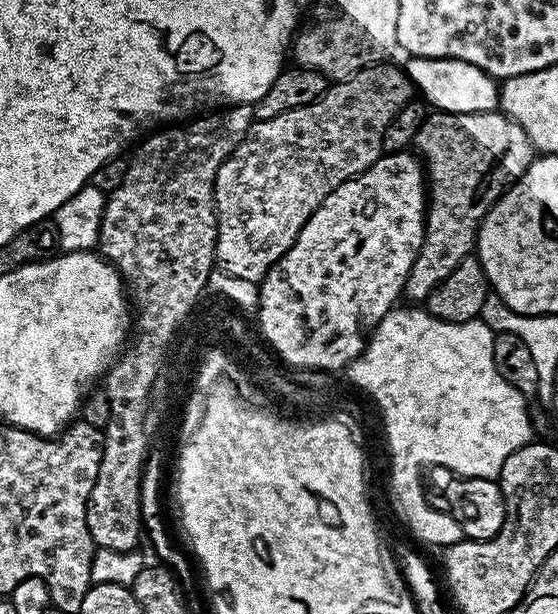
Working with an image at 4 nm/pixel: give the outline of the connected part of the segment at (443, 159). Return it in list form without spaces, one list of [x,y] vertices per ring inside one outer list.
[[[501,110],[487,113],[430,111],[423,126],[419,126],[415,148],[427,169],[427,211],[423,246],[411,266],[404,295],[413,299],[410,301],[423,302],[431,290],[435,290],[435,286],[439,286],[439,282],[443,282],[443,278],[474,251],[481,220],[493,209],[493,203],[533,165],[535,149],[531,138],[527,138],[527,130]]]

